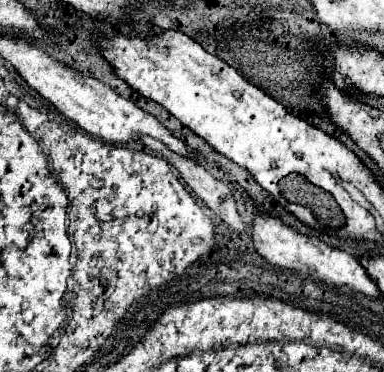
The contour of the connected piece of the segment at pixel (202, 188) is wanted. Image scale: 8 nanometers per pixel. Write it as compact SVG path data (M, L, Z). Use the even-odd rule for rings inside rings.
M139 137L141 143L145 143L151 151L155 151L157 155L161 155L169 165L173 165L179 173L181 179L187 183L187 187L191 187L191 191L219 217L223 219L231 229L243 233L245 231L245 223L237 213L235 207L235 199L229 191L229 187L225 183L221 183L219 179L215 179L209 171L205 171L201 165L197 165L193 159L173 153L169 147L165 147L161 141L153 139L153 137Z

